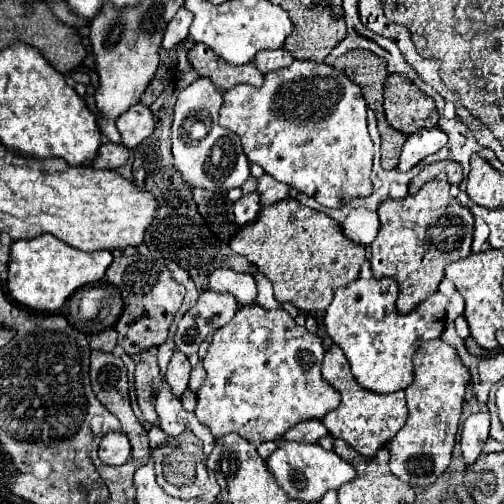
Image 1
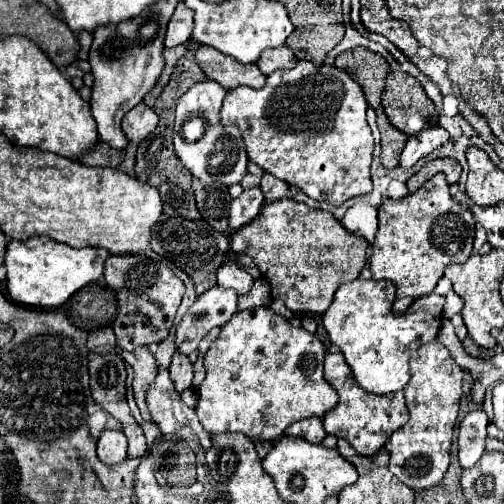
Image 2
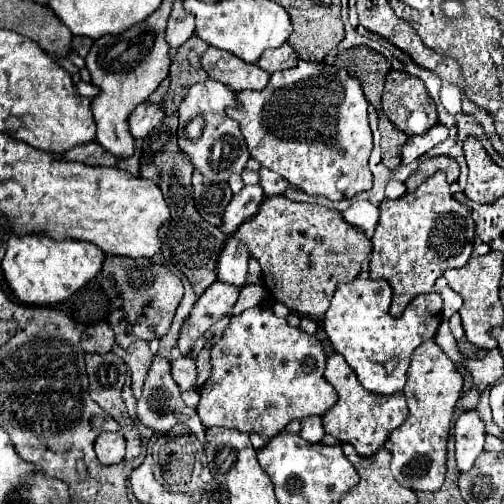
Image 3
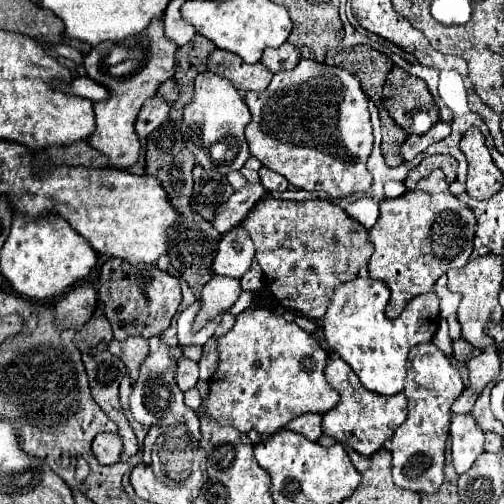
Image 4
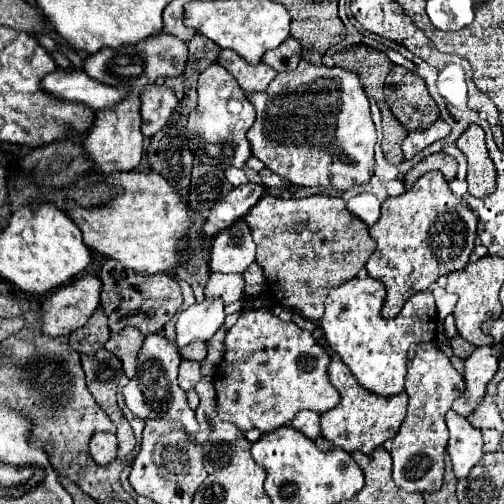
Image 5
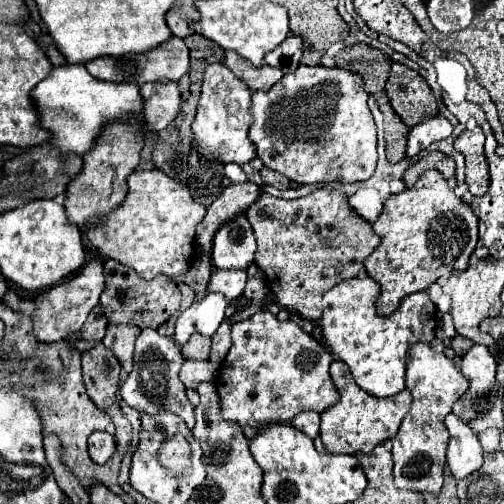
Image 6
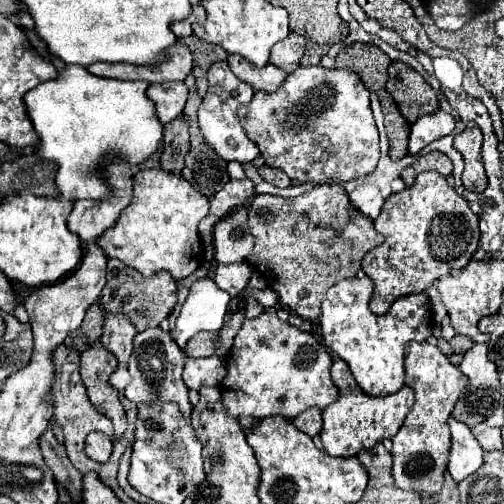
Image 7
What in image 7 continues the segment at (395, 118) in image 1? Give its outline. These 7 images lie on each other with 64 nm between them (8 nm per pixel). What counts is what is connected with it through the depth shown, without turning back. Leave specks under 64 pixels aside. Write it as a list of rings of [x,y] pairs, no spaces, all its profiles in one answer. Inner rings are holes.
[[[392,62],[388,74],[386,90],[408,124],[414,124],[420,116],[432,114],[438,108],[436,92],[414,68],[404,62]]]

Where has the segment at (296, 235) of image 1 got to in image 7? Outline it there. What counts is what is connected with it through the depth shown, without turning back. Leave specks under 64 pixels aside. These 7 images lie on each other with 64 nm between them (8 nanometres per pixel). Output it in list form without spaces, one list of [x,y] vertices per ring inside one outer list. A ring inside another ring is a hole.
[[[340,184],[314,186],[310,192],[298,198],[260,194],[248,206],[248,224],[254,236],[254,248],[248,256],[250,266],[254,266],[264,276],[266,284],[278,292],[278,302],[282,308],[294,310],[306,320],[314,320],[320,314],[320,302],[326,290],[338,280],[356,276],[362,258],[384,242],[384,236],[374,230],[374,222],[368,220],[360,210],[352,208],[346,190]]]

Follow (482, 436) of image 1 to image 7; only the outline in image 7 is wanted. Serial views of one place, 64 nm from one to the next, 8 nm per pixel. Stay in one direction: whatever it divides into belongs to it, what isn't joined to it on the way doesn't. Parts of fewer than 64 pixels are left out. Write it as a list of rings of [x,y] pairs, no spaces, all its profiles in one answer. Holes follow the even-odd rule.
[[[452,416],[448,418],[448,426],[452,430],[452,448],[448,456],[448,472],[456,482],[462,482],[466,476],[476,472],[482,466],[484,450],[478,440],[472,436],[470,428]]]

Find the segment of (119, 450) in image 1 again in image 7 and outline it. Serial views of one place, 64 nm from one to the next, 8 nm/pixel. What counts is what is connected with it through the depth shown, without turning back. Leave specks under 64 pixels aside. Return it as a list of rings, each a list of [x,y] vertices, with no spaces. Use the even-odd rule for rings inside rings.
[[[90,432],[86,438],[86,454],[92,460],[104,464],[112,454],[112,444],[114,444],[112,436],[102,434],[102,432]]]

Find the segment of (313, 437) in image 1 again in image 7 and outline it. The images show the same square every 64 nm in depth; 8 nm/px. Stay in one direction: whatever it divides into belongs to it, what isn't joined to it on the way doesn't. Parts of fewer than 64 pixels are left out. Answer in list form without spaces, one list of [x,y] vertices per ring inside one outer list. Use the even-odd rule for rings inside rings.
[[[308,408],[308,410],[304,410],[302,414],[298,414],[298,416],[292,420],[292,424],[294,424],[298,430],[306,432],[308,436],[316,436],[316,434],[322,430],[322,410],[320,410],[320,408]]]

